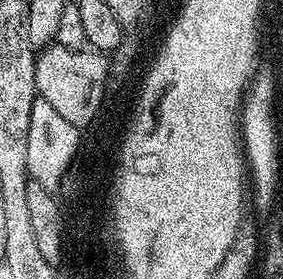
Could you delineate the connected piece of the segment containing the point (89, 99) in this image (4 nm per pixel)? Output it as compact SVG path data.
M51 43L43 49L36 57L36 69L34 78L36 79L36 90L39 99L50 102L66 122L70 122L75 128L87 129L87 124L91 125L99 116L99 106L103 101L103 86L106 84L110 63L109 57L105 53L95 50L66 50L61 44Z

